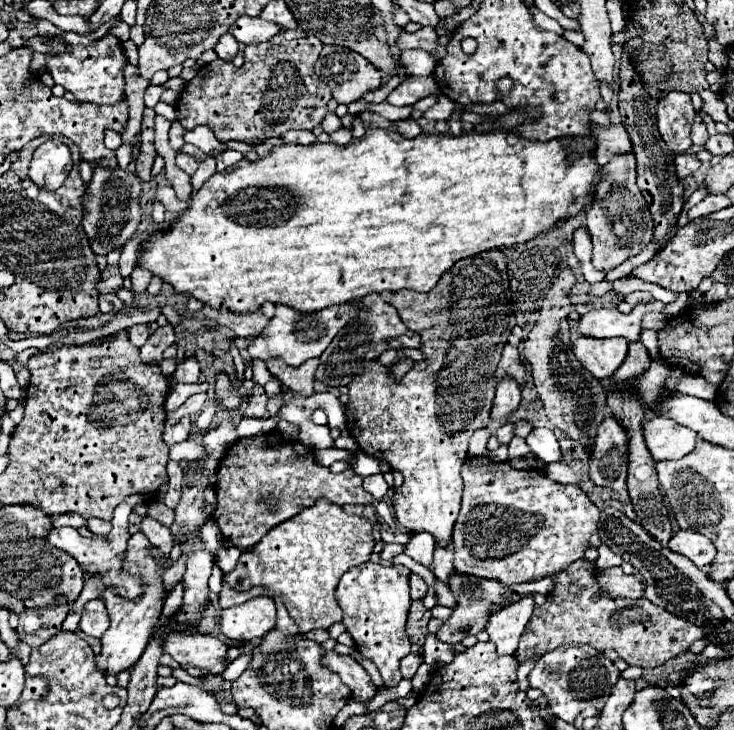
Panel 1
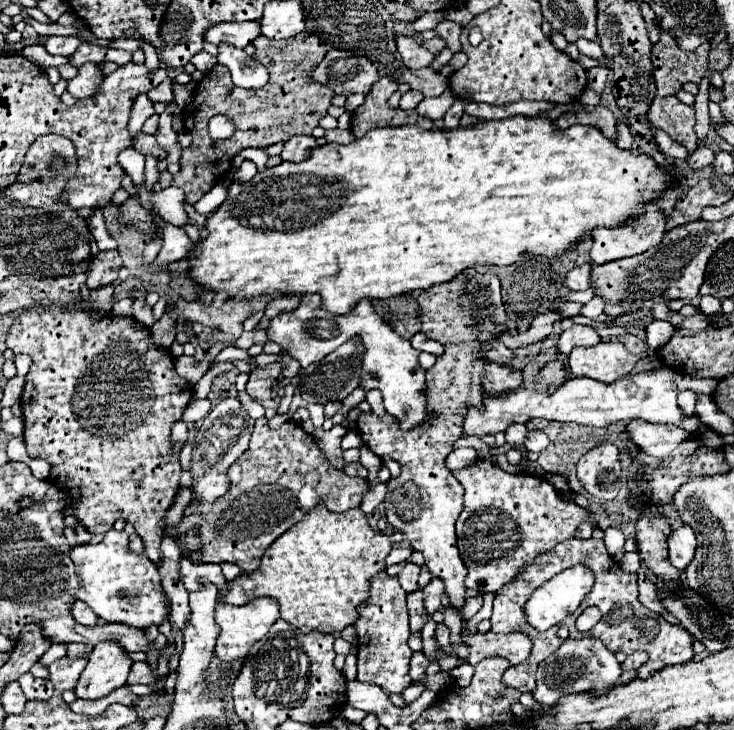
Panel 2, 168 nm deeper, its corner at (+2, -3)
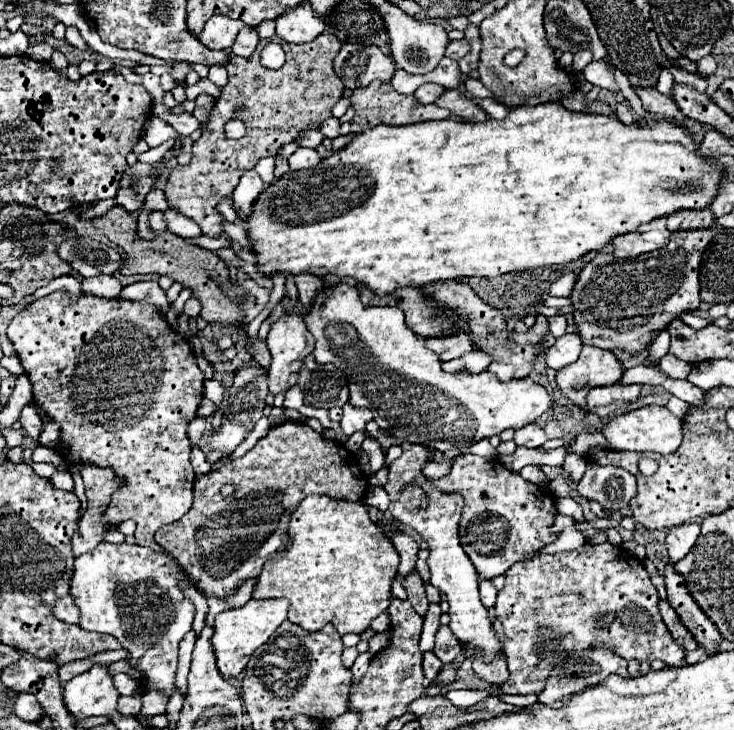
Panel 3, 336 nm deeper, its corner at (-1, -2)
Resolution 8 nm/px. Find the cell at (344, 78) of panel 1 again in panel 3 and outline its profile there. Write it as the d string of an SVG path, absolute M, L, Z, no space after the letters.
M348 43L342 45L338 57L334 59L334 71L348 89L358 89L368 87L374 79L390 81L396 67L394 61L380 51L380 47Z

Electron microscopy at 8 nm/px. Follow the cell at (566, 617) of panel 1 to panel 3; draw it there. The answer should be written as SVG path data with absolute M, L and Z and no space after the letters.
M608 541L514 563L506 571L506 583L494 605L494 629L504 645L510 671L502 691L510 695L540 693L550 673L550 661L562 649L608 647L626 661L660 659L668 667L680 667L686 651L666 629L658 603L658 591L644 565Z

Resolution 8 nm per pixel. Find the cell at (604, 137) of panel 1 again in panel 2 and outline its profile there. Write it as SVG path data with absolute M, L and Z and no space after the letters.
M585 106L579 114L575 116L567 116L563 114L561 118L553 120L553 126L557 128L569 128L573 124L591 124L591 126L597 126L609 140L615 140L617 138L617 120L613 116L613 112L609 108L603 108L603 106Z

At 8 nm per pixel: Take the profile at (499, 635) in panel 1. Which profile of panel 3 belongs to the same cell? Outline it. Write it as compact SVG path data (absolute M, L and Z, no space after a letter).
M504 655L496 657L492 663L484 663L480 657L474 657L472 663L474 663L472 667L476 677L486 681L488 685L502 685L508 681L508 667L506 667Z

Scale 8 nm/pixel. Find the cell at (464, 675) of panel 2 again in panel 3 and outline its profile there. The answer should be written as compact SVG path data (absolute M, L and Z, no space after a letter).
M503 693L500 699L502 699L502 701L506 703L513 704L519 708L531 707L538 701L537 695L534 694L523 696L523 695L510 695Z

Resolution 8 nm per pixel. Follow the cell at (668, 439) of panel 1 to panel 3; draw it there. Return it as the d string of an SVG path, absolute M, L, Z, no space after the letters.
M646 405L612 417L604 425L602 435L606 437L608 445L616 451L640 451L640 453L654 451L654 453L668 455L674 453L682 443L682 421L662 405Z

